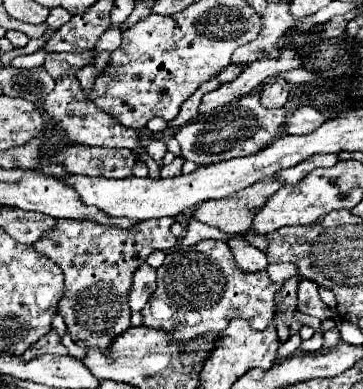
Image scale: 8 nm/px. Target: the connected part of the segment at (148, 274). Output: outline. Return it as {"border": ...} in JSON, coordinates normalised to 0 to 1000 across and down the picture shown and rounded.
{"border":[[[399,676],[377,692],[377,707],[366,712],[366,738],[361,738],[361,753],[355,753],[361,794],[388,799],[394,784],[421,758],[421,748],[427,748],[427,692]]]}

